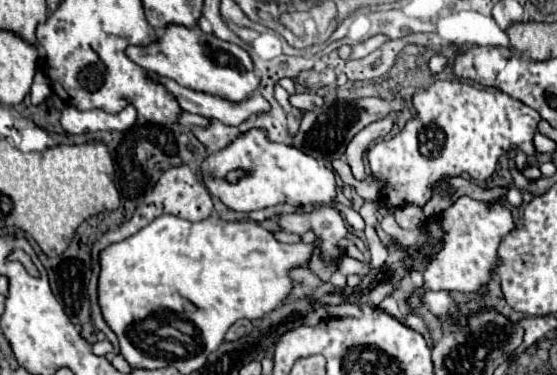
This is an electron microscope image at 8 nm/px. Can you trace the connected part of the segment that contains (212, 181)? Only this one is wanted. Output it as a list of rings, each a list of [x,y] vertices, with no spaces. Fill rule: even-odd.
[[[250,129],[246,133],[240,133],[226,149],[206,157],[200,171],[210,193],[230,209],[242,213],[250,213],[254,209],[264,209],[278,203],[330,205],[336,197],[332,169],[324,167],[318,159],[298,147],[270,141],[266,129]],[[230,171],[242,171],[242,177],[236,183],[230,183],[226,179]]]

